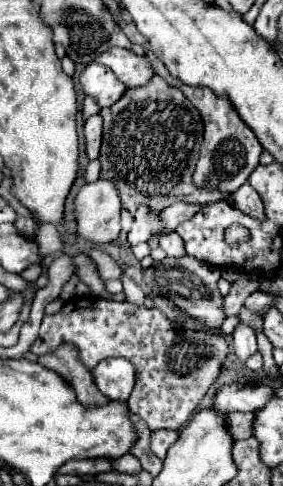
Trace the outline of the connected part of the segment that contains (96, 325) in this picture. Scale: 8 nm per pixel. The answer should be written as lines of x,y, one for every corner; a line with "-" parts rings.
75,297
69,299
63,309
55,315
45,315
41,323
41,333
37,343
31,347
35,355
47,355
55,351
61,343
71,343
79,351
79,361
93,369
101,359
123,357
135,367
135,389
129,397
129,411
139,415
151,429
173,429
179,431
183,423
191,417
207,389
215,383
221,363
227,357
227,341
211,331
175,331
171,321
159,309
137,307
131,303
115,303
99,297

